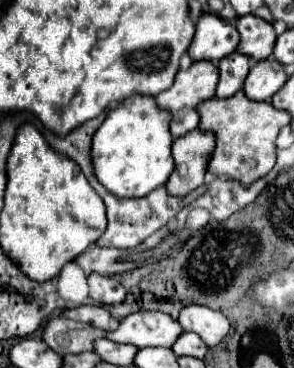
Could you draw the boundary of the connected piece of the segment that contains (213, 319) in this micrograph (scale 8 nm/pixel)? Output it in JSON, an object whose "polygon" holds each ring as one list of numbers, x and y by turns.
{"polygon":[[187,305,177,319,185,331,197,333,207,347,219,345,229,333,229,319,221,311,213,311,203,305]]}

